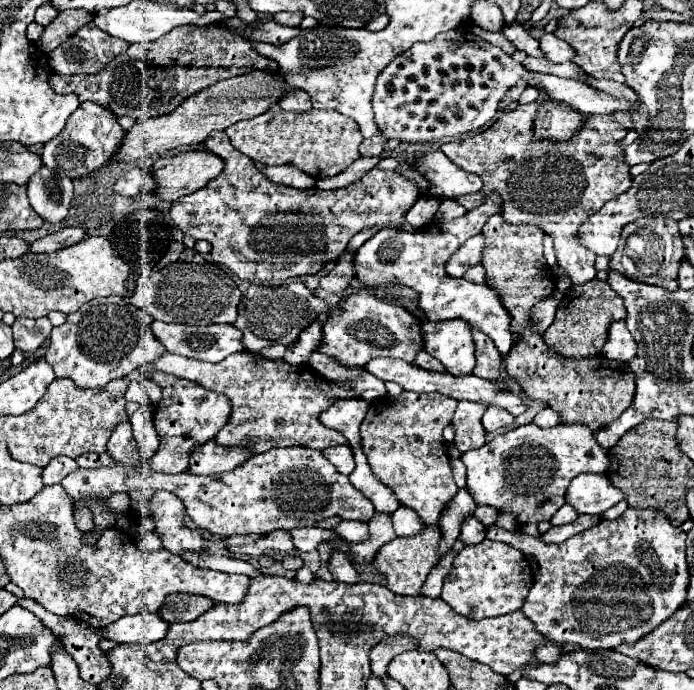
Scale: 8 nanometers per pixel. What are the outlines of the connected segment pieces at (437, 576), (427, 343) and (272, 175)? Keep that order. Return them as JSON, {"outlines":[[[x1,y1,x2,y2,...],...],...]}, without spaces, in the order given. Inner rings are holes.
{"outlines":[[[452,550,452,552,446,554,446,556,442,558,442,562,428,574,428,578,426,578,424,586,422,586,422,592,420,592,422,596,428,596,428,598,438,598,438,596,440,596,444,576,448,574,448,570,450,570,450,566,452,566,454,556,456,556,456,552]],[[464,320,424,322,422,338,424,338,424,350,436,360,440,360,448,374,452,376,472,374,476,358,468,322]],[[266,166,262,172,266,172,268,180,290,186,290,188,298,188,298,190,306,190,316,184,316,180,312,176,306,176,304,172,300,172,292,166]]]}

